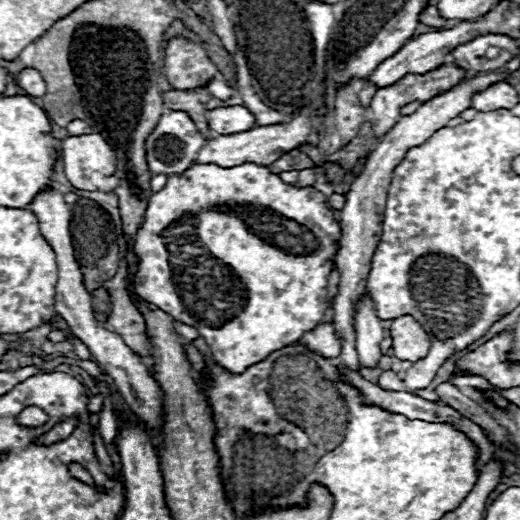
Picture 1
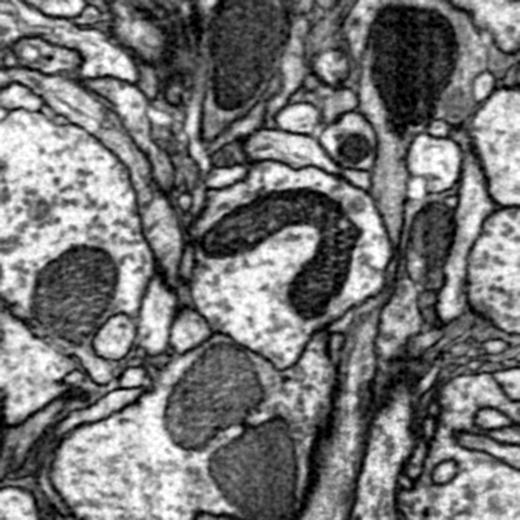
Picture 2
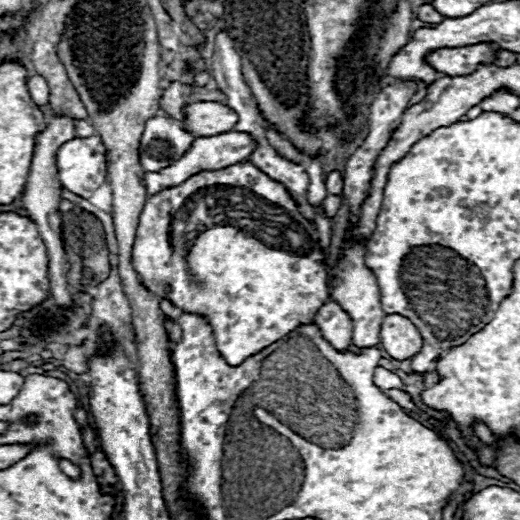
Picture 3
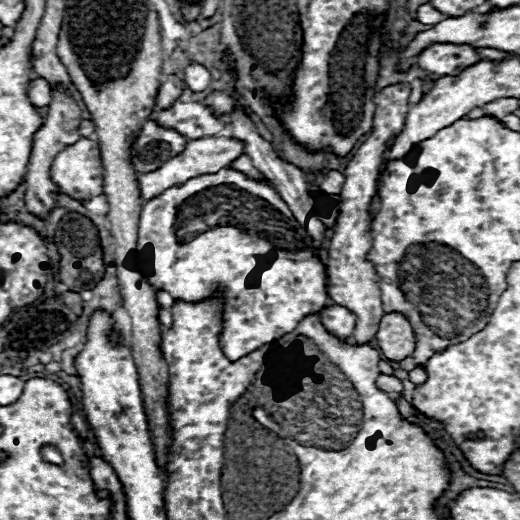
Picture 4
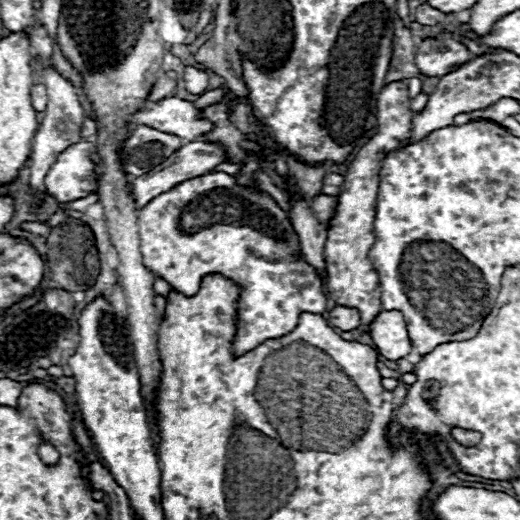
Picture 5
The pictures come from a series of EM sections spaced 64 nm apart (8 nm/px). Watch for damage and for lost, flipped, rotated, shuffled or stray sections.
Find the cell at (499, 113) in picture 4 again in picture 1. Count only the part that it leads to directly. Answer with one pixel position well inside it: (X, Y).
(496, 96)

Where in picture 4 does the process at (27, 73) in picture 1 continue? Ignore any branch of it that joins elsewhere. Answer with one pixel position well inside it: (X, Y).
(40, 92)

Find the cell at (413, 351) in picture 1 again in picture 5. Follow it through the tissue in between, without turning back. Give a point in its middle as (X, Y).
(389, 331)

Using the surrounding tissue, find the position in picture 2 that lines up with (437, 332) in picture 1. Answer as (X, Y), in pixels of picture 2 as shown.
(82, 332)

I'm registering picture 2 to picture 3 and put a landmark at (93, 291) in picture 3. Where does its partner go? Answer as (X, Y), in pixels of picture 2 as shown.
(426, 291)

